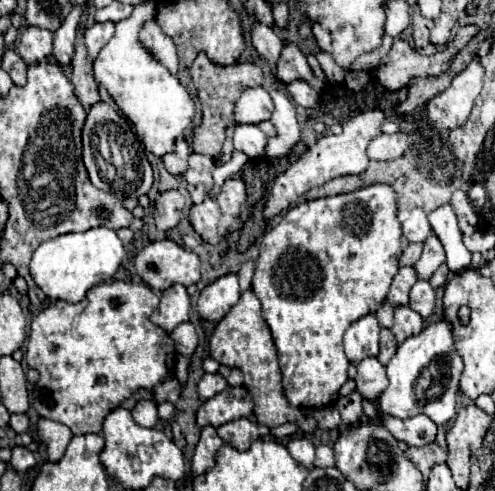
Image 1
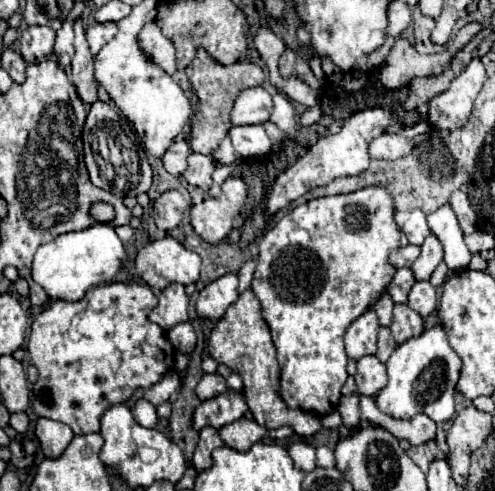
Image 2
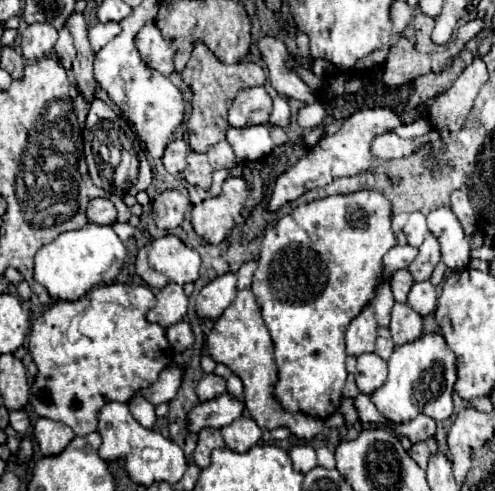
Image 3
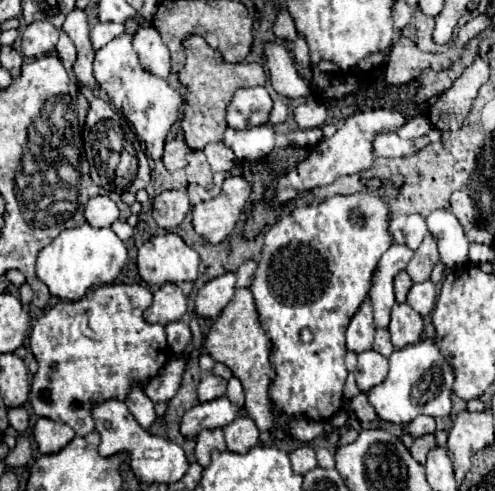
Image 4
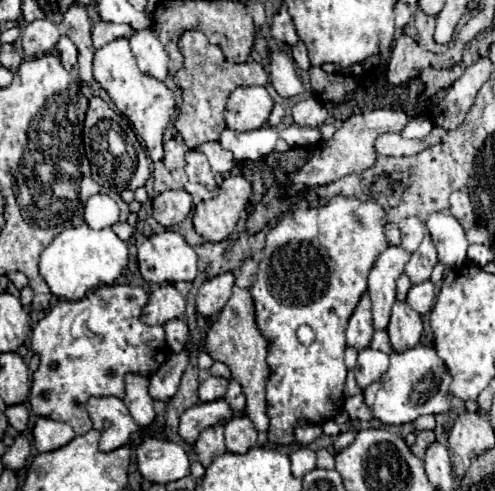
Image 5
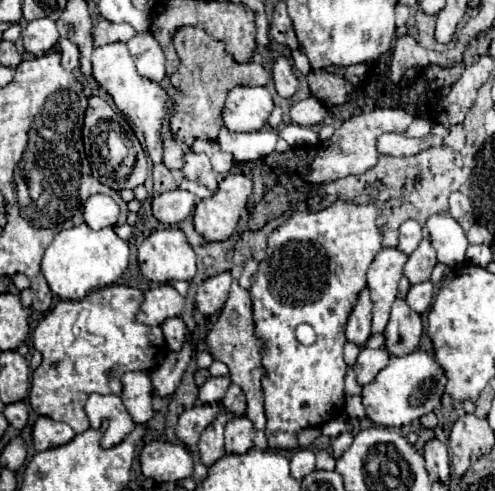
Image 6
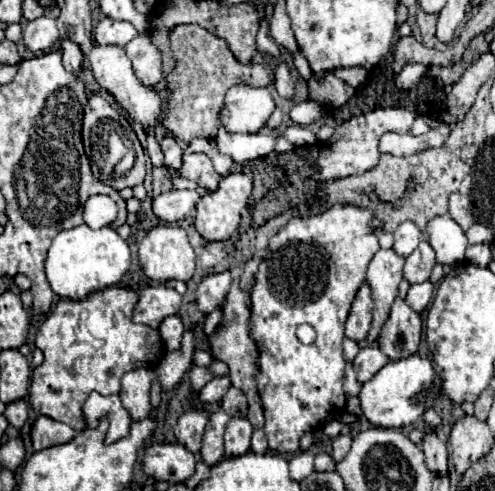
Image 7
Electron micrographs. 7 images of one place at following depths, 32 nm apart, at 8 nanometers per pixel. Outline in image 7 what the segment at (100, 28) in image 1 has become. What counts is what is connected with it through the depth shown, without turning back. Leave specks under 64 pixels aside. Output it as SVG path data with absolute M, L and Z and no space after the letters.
M102 18L96 26L96 44L118 44L126 46L132 38L136 38L136 28L126 20Z

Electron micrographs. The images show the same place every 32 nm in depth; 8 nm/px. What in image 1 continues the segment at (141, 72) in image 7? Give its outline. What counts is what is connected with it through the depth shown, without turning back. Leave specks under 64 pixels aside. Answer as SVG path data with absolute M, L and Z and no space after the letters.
M150 20L148 24L142 26L142 30L140 30L140 42L172 74L178 72L178 56L175 44L170 37L162 34L162 30L160 30L157 22Z

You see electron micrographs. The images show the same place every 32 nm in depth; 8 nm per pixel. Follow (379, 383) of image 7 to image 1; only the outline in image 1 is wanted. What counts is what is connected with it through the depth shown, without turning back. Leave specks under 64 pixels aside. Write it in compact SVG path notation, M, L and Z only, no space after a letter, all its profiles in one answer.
M446 320L424 328L416 338L408 338L398 346L388 362L388 388L380 394L378 404L384 414L394 418L412 418L426 414L434 424L446 424L456 414L456 392L462 374L462 358L452 346L452 330Z

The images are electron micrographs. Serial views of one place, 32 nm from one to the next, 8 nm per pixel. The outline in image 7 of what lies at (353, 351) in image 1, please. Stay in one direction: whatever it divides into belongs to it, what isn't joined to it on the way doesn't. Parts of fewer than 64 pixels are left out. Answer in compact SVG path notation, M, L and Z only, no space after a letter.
M364 282L352 302L352 308L346 320L346 336L356 342L364 340L370 330L370 322L372 322L372 296L370 296L368 282Z

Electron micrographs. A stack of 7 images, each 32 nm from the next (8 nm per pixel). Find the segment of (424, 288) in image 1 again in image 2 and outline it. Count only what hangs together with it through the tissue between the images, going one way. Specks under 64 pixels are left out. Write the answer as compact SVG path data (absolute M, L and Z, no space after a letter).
M416 282L408 294L408 306L420 316L428 316L436 308L436 290L430 282Z

